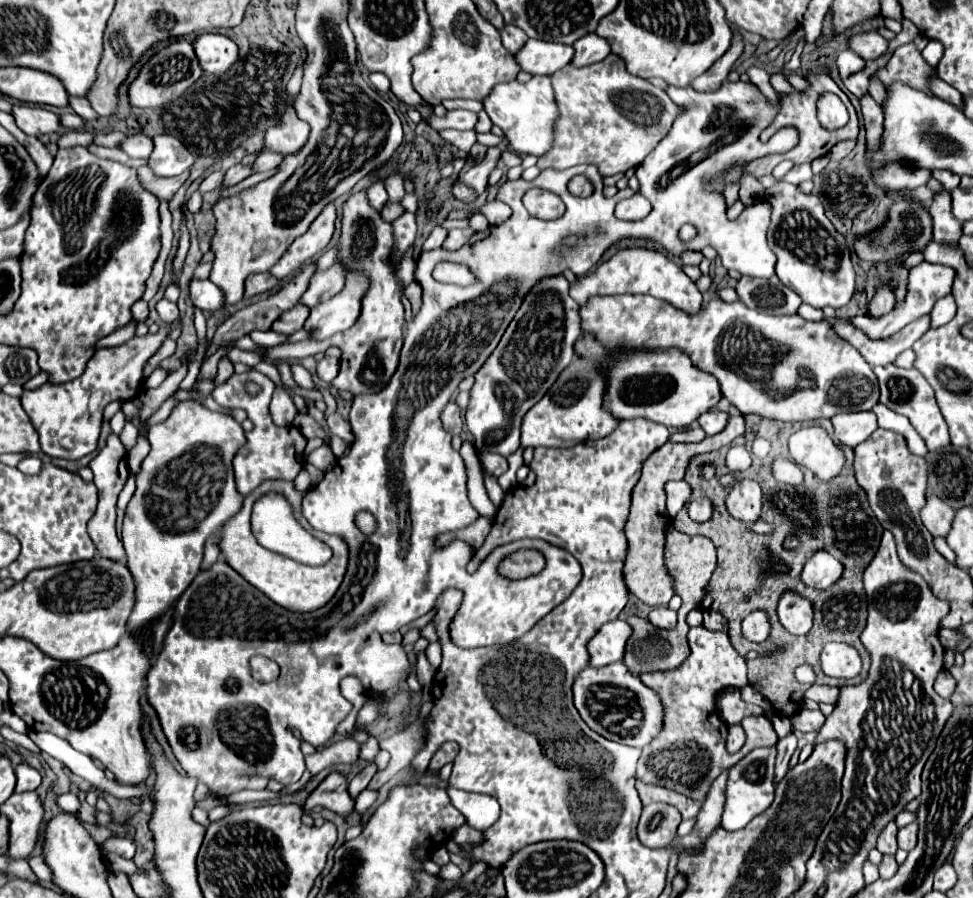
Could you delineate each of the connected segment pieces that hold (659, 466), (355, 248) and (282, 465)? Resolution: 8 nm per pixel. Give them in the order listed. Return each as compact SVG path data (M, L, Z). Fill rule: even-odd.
M730 416L728 424L722 432L714 434L714 436L706 436L702 442L696 444L674 444L674 442L666 442L664 446L660 446L658 450L654 450L642 468L642 476L632 492L632 506L630 506L630 516L626 522L626 540L628 540L628 554L626 554L626 562L624 562L624 580L628 590L642 600L648 606L668 606L668 602L672 600L674 592L672 592L672 578L668 576L666 568L664 568L664 560L662 560L662 552L664 552L664 526L670 522L668 514L666 514L666 494L664 494L664 484L666 480L682 480L686 466L690 462L692 456L696 454L704 454L704 452L712 452L718 450L722 446L728 446L734 438L738 438L740 434L744 434L744 418L742 416Z
M358 192L350 196L344 204L342 236L338 244L340 258L344 264L350 264L352 270L366 270L372 278L370 290L362 300L362 312L358 322L350 330L340 332L326 340L309 339L266 348L265 358L302 359L325 352L329 346L335 345L342 350L342 360L340 360L340 372L332 380L332 386L338 390L346 390L352 396L380 392L396 372L398 356L402 350L402 340L404 340L404 308L400 302L402 284L408 286L414 280L412 250L402 258L398 270L392 270L388 264L392 246L394 246L392 226L384 222L376 210L370 208L366 192Z
M248 370L242 374L232 374L224 384L216 386L212 392L212 398L222 406L222 408L242 408L246 410L248 418L252 420L254 428L252 432L246 434L246 444L236 452L234 456L234 476L236 476L236 488L242 496L248 496L252 490L256 490L262 482L266 480L294 480L298 472L304 468L304 448L306 448L306 438L302 436L300 428L296 426L286 426L280 428L272 422L268 404L274 392L274 384L268 376L260 374L258 370ZM252 380L256 382L262 390L258 396L248 396L244 392L244 384Z

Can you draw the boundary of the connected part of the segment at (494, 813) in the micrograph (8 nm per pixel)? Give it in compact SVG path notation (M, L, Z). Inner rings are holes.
M448 788L448 796L452 800L452 804L464 814L466 822L472 828L478 830L486 830L490 828L498 816L500 816L500 806L498 800L492 796L484 796L484 794L470 794L464 790L456 790L456 788Z

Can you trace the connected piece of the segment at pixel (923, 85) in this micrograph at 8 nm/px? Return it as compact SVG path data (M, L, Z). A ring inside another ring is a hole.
M914 44L896 48L888 64L872 74L872 78L878 78L886 86L894 82L904 82L910 88L922 90L926 94L932 94L928 88L932 76L936 76L936 68L926 64L926 60L922 58L922 54L916 50Z

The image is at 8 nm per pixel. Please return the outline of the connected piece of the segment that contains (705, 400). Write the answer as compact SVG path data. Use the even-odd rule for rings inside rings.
M634 352L624 356L616 368L612 368L612 376L608 376L608 404L620 420L628 418L648 418L652 422L664 424L668 428L684 430L688 428L700 414L712 410L720 398L722 390L718 380L712 374L700 372L692 368L692 362L682 352Z

